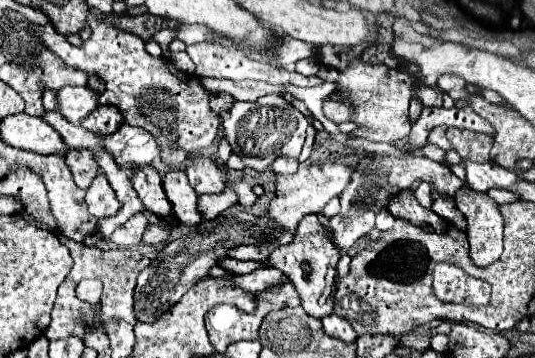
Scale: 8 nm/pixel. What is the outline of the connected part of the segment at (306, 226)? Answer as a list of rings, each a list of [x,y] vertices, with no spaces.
[[[309,214],[299,222],[299,226],[293,234],[293,240],[285,246],[277,246],[269,254],[267,262],[251,262],[251,260],[249,262],[239,262],[239,260],[227,258],[227,260],[221,260],[221,264],[217,264],[217,266],[227,270],[227,272],[233,272],[233,274],[247,274],[247,272],[253,272],[259,266],[279,268],[295,284],[295,288],[301,296],[301,306],[305,308],[305,312],[309,316],[321,320],[321,318],[325,318],[327,314],[333,312],[333,286],[337,282],[335,266],[337,266],[339,258],[341,258],[341,252],[339,252],[337,244],[333,242],[331,232],[321,224],[319,214]]]

